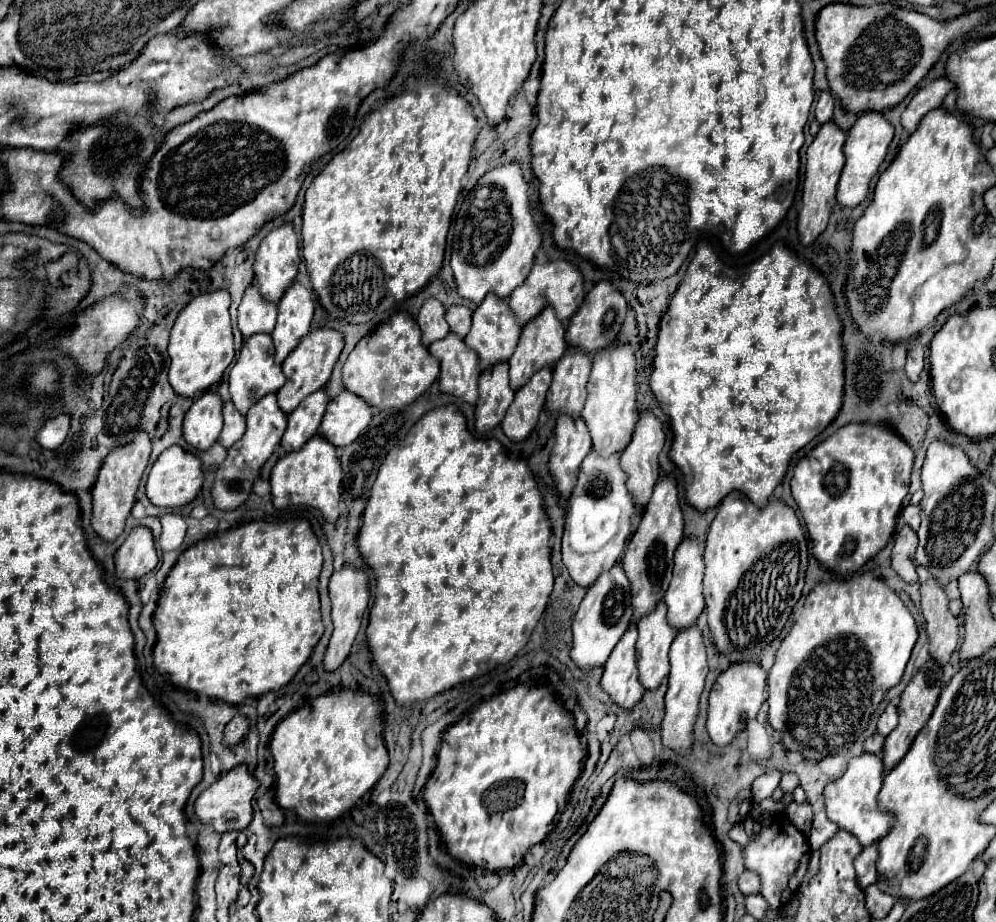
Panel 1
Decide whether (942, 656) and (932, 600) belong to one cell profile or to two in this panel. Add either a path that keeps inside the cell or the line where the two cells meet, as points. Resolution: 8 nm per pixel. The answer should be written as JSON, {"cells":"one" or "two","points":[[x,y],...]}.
{"cells":"one","points":[[945,628]]}

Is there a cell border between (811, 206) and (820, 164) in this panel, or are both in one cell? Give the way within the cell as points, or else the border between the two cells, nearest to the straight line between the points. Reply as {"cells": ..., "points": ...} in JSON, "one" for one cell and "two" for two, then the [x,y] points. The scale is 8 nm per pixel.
{"cells":"one","points":[[816,184]]}

